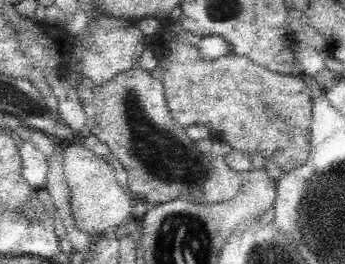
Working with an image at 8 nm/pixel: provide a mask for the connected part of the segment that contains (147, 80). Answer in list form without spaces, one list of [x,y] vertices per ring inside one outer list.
[[[138,67],[118,75],[114,80],[100,86],[94,86],[90,80],[80,75],[76,91],[86,112],[87,125],[90,133],[106,143],[114,157],[122,163],[128,173],[126,190],[134,200],[144,200],[149,206],[184,197],[198,199],[204,203],[220,203],[232,199],[243,184],[243,176],[232,169],[225,158],[216,153],[200,152],[195,141],[186,135],[186,130],[174,121],[168,107],[163,84]]]

